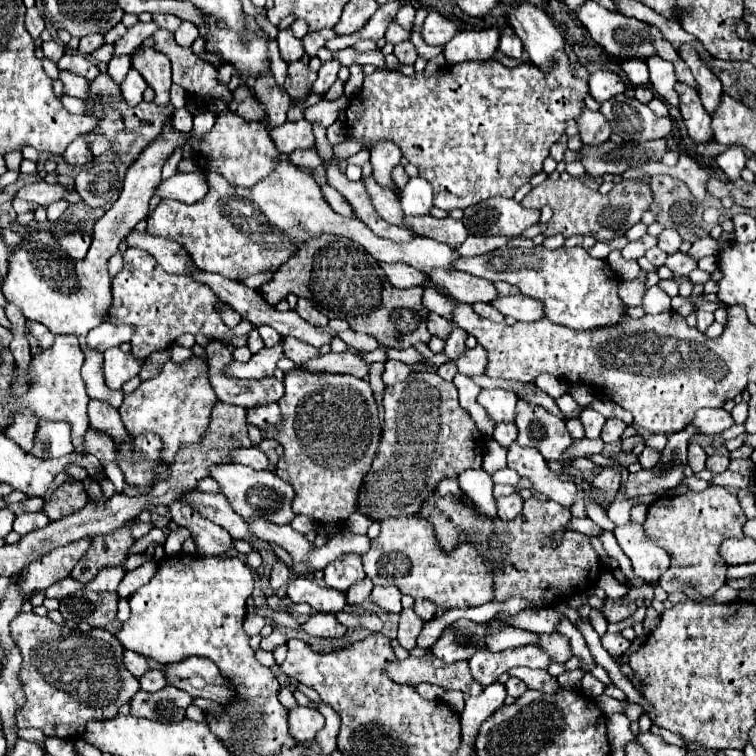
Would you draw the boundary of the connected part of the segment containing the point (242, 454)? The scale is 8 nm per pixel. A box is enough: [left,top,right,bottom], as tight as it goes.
[233,447,269,469]

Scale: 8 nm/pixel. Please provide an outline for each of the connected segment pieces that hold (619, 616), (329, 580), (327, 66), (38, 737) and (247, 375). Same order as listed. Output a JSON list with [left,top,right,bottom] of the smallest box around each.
[[603,599,637,623],[323,555,365,591],[311,61,341,95],[17,729,47,747],[223,343,283,379]]

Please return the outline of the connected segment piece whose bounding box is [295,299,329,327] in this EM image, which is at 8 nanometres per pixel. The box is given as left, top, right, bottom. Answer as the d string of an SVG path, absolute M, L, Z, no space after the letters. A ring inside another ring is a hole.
M299 299L297 309L295 309L303 319L309 319L309 323L313 323L315 327L327 327L329 319L325 315L321 315L307 299Z

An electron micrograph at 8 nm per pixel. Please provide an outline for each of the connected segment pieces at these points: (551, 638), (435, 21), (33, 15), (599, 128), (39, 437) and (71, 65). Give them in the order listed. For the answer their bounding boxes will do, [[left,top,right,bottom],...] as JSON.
[[539,633,571,663],[421,11,457,45],[25,7,45,39],[577,109,611,145],[31,423,73,459],[57,53,99,81]]

